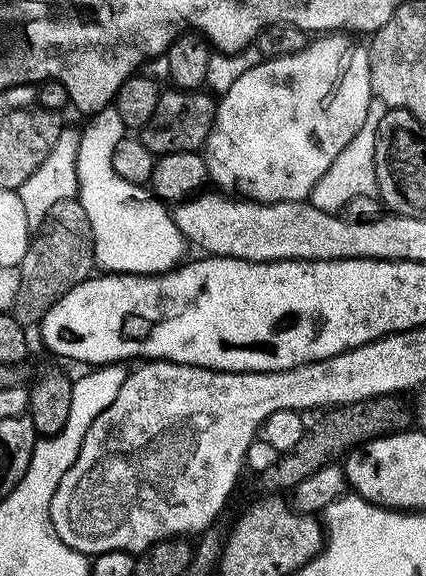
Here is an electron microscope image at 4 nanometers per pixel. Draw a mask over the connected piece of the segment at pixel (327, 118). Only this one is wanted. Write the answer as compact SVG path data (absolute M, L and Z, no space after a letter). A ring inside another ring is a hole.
M323 34L312 39L297 54L262 59L218 97L213 130L205 145L207 175L210 183L219 187L216 189L230 190L260 204L310 197L321 174L325 174L325 170L333 166L333 158L349 146L353 134L361 130L365 114L369 114L373 99L369 58L366 47L355 40L358 39L347 34Z

